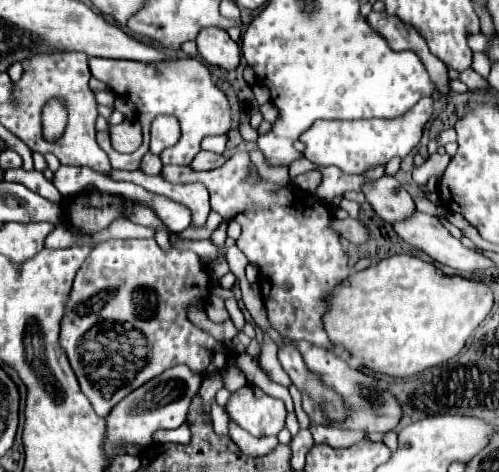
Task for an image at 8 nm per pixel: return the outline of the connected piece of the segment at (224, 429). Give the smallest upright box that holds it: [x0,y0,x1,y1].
[212,403,228,437]

